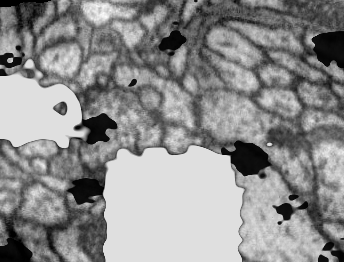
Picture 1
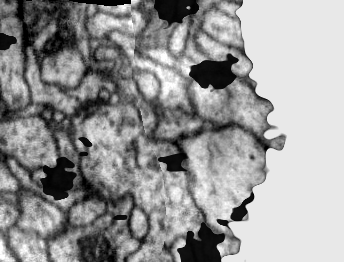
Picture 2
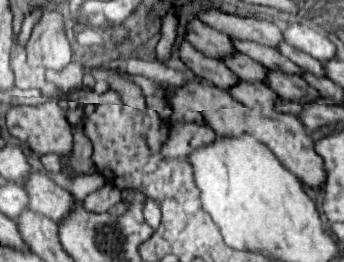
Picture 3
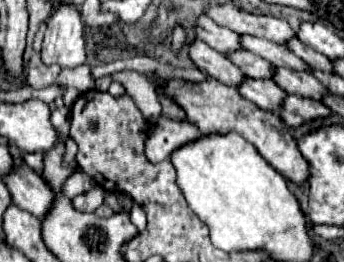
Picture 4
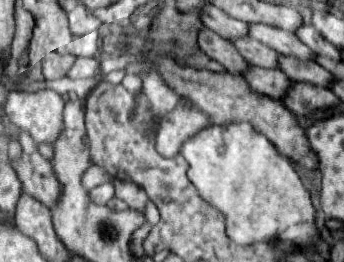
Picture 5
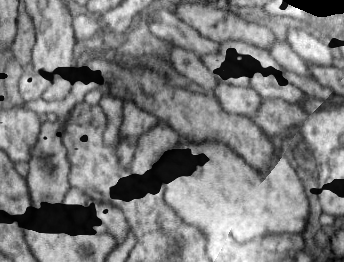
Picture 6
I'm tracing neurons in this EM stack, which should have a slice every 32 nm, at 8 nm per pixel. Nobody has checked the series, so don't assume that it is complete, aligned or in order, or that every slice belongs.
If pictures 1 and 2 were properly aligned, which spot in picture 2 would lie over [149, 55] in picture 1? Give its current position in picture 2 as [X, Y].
[148, 41]

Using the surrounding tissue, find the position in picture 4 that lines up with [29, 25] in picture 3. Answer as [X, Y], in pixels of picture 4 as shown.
[43, 25]

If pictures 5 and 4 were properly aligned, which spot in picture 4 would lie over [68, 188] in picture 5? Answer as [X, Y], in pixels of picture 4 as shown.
[55, 196]

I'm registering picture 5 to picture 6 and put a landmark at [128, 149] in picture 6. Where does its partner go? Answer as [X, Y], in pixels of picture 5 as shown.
[151, 128]

